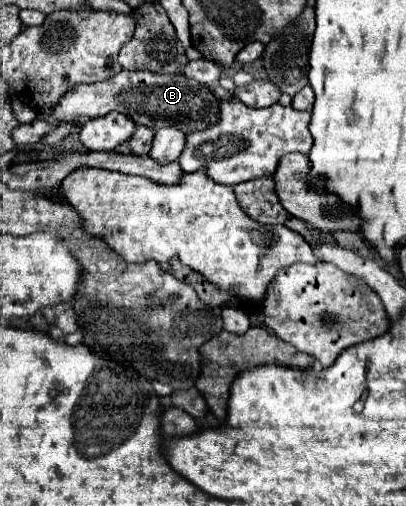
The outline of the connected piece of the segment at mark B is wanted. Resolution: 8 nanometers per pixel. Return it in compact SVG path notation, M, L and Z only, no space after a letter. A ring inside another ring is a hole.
M120 71L108 81L78 85L68 91L52 117L56 121L80 121L102 117L110 111L118 111L134 119L136 125L152 127L154 131L164 127L178 127L184 133L204 131L220 121L218 97L208 85L196 83L186 75L152 75L152 71Z

